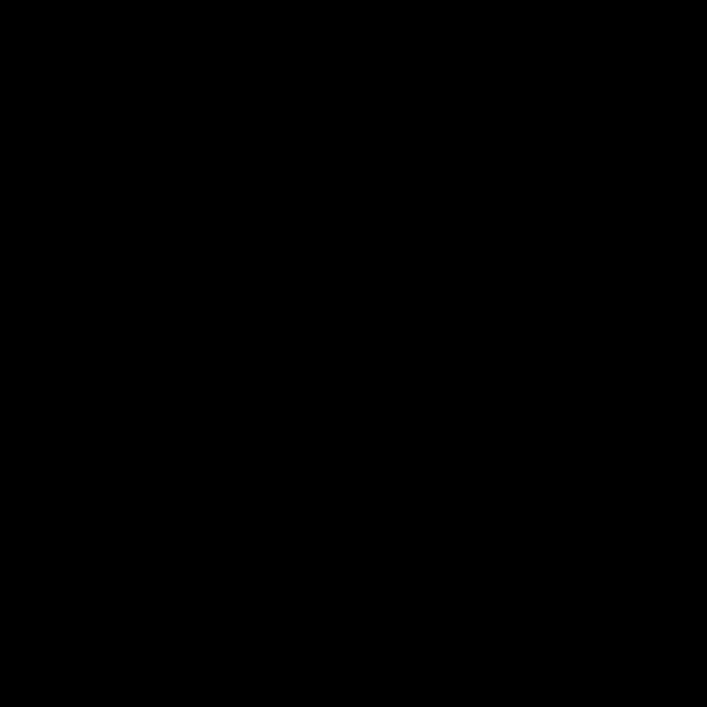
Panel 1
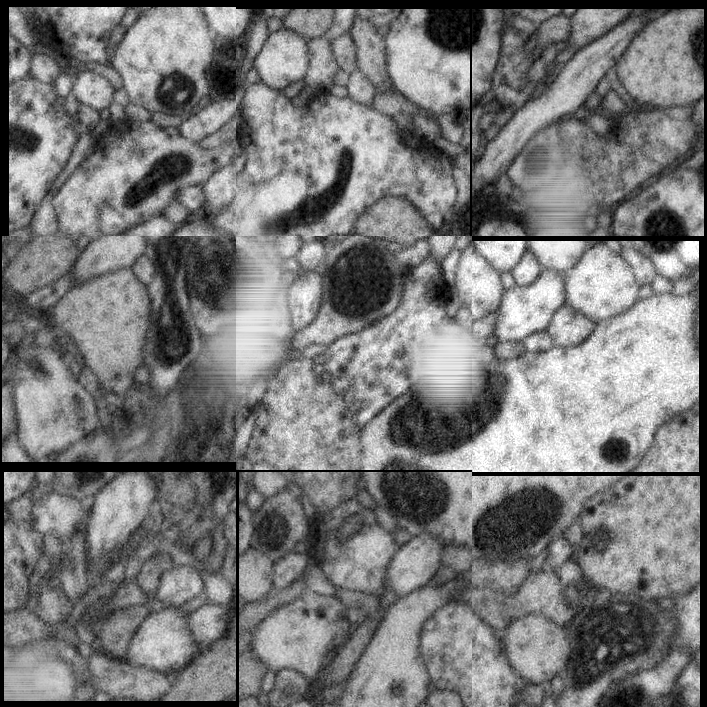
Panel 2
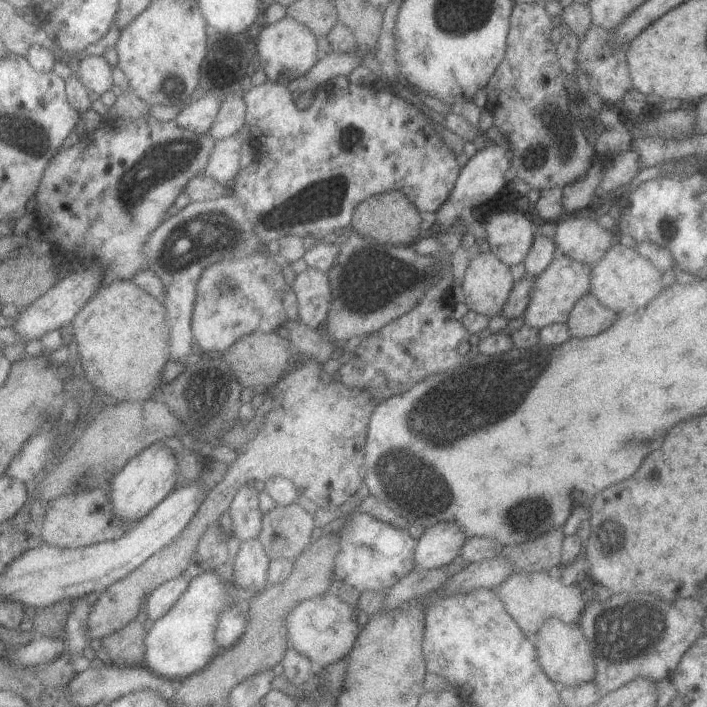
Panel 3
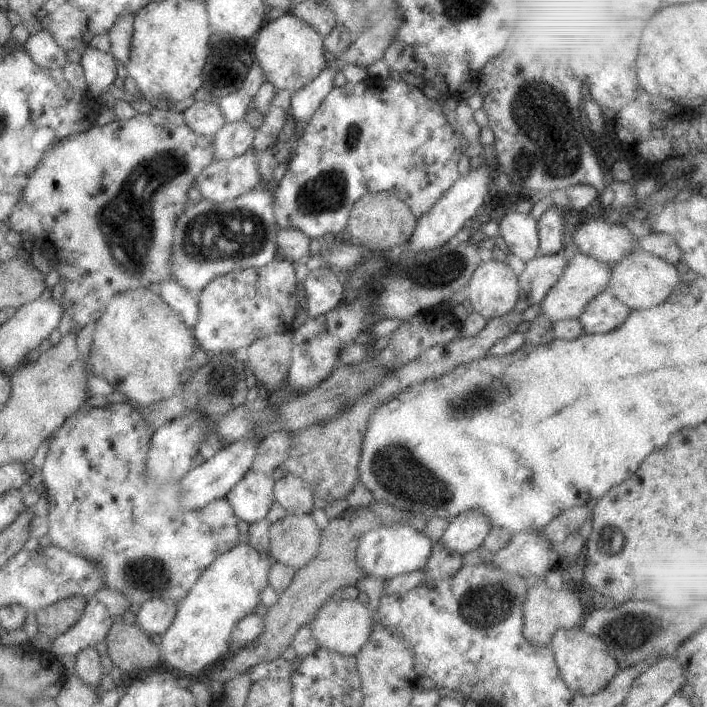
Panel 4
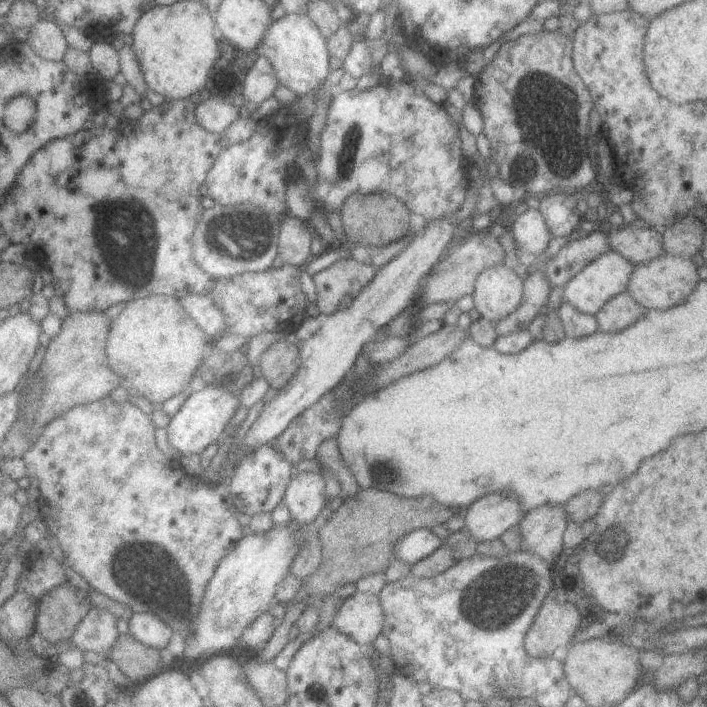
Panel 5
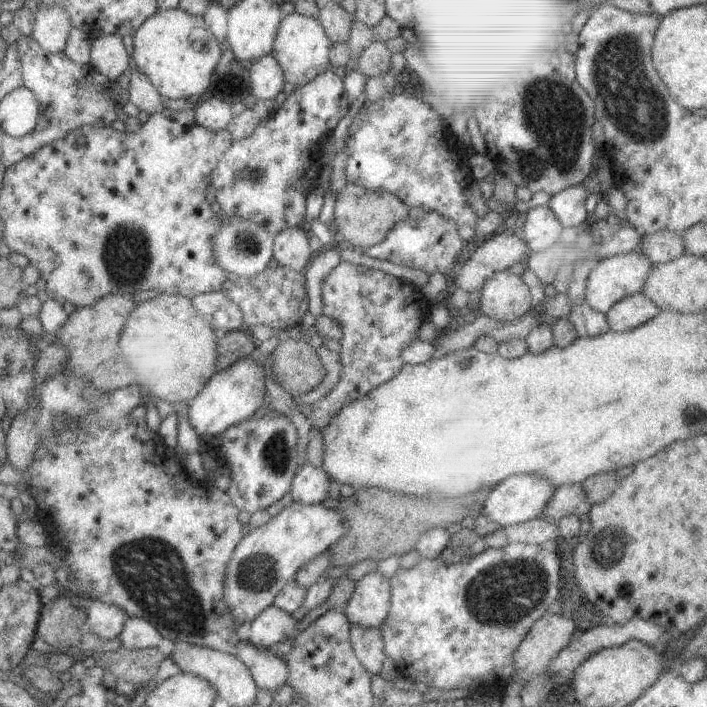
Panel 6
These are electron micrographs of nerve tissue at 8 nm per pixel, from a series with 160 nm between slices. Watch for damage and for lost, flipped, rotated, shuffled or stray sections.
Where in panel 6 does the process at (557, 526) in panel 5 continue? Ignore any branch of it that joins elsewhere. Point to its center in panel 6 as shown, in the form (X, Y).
(570, 499)

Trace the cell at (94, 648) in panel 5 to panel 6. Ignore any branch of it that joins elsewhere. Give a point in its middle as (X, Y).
(106, 620)

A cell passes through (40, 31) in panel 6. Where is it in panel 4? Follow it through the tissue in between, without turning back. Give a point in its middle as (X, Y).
(45, 49)

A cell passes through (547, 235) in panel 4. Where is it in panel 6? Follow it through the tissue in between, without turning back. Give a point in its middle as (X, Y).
(568, 204)

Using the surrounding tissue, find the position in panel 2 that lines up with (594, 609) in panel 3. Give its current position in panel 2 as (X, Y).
(587, 613)

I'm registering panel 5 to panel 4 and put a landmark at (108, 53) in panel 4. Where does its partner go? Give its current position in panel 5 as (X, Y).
(108, 53)

